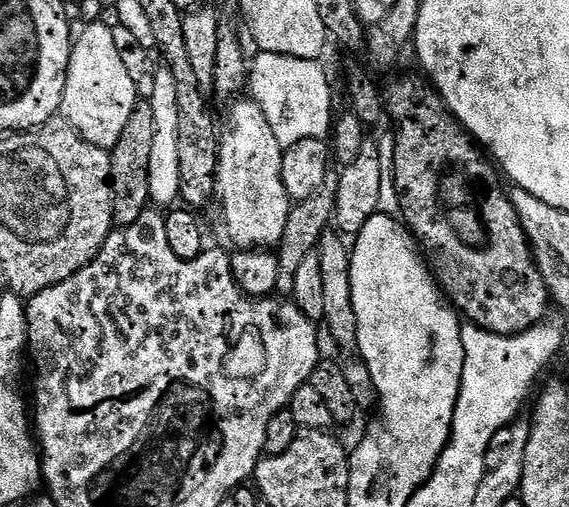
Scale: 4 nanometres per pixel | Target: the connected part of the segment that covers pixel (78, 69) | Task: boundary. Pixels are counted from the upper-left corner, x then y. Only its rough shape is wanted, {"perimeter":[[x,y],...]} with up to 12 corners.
{"perimeter":[[109,24],[73,38],[61,116],[110,151],[140,100]]}

